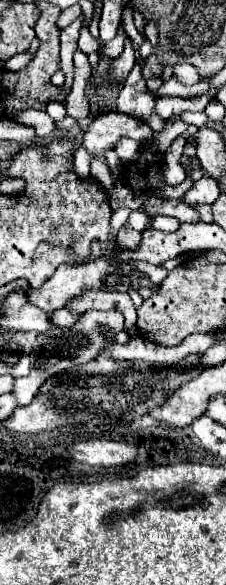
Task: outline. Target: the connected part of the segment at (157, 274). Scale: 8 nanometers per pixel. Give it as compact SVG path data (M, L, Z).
M144 261L129 262L136 265L138 271L144 272L146 276L150 277L150 281L152 281L153 284L160 284L162 280L164 280L164 278L166 278L168 275L168 271L162 266L155 266Z

